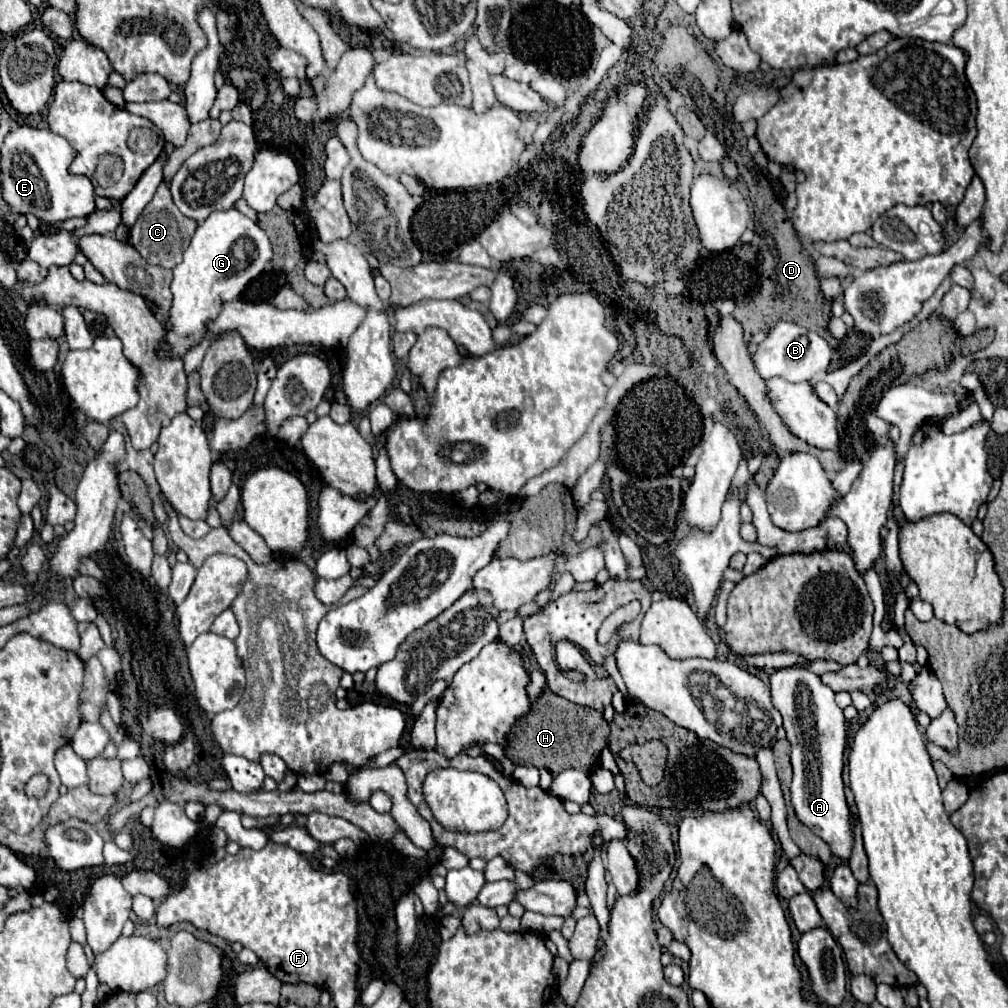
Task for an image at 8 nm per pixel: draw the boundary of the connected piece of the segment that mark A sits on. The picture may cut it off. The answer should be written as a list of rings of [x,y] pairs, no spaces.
[[[778,669],[774,675],[770,675],[772,683],[772,703],[780,711],[784,719],[786,739],[790,741],[790,763],[794,769],[794,779],[790,785],[790,797],[792,807],[796,811],[796,817],[818,837],[822,837],[830,849],[832,855],[838,859],[848,859],[852,853],[852,825],[850,825],[850,813],[844,797],[844,781],[842,781],[842,767],[844,767],[844,749],[846,749],[846,719],[842,709],[834,703],[834,691],[820,683],[820,677],[806,671],[806,669]]]

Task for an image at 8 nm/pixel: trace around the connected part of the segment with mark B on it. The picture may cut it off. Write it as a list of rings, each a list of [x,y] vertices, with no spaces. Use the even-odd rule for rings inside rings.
[[[782,321],[758,345],[758,351],[754,355],[754,365],[762,379],[784,375],[784,379],[792,379],[792,383],[798,383],[798,381],[814,379],[818,371],[826,371],[830,363],[830,355],[832,355],[832,347],[818,333],[812,333],[792,321],[790,323]]]

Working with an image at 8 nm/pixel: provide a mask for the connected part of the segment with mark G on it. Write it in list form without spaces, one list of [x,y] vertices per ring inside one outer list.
[[[238,209],[216,211],[200,223],[184,251],[182,265],[174,267],[174,279],[170,283],[174,297],[168,311],[170,329],[164,329],[168,351],[164,357],[184,357],[192,347],[196,347],[206,337],[208,323],[218,317],[222,305],[234,301],[244,287],[264,271],[270,259],[272,247],[266,233]]]

